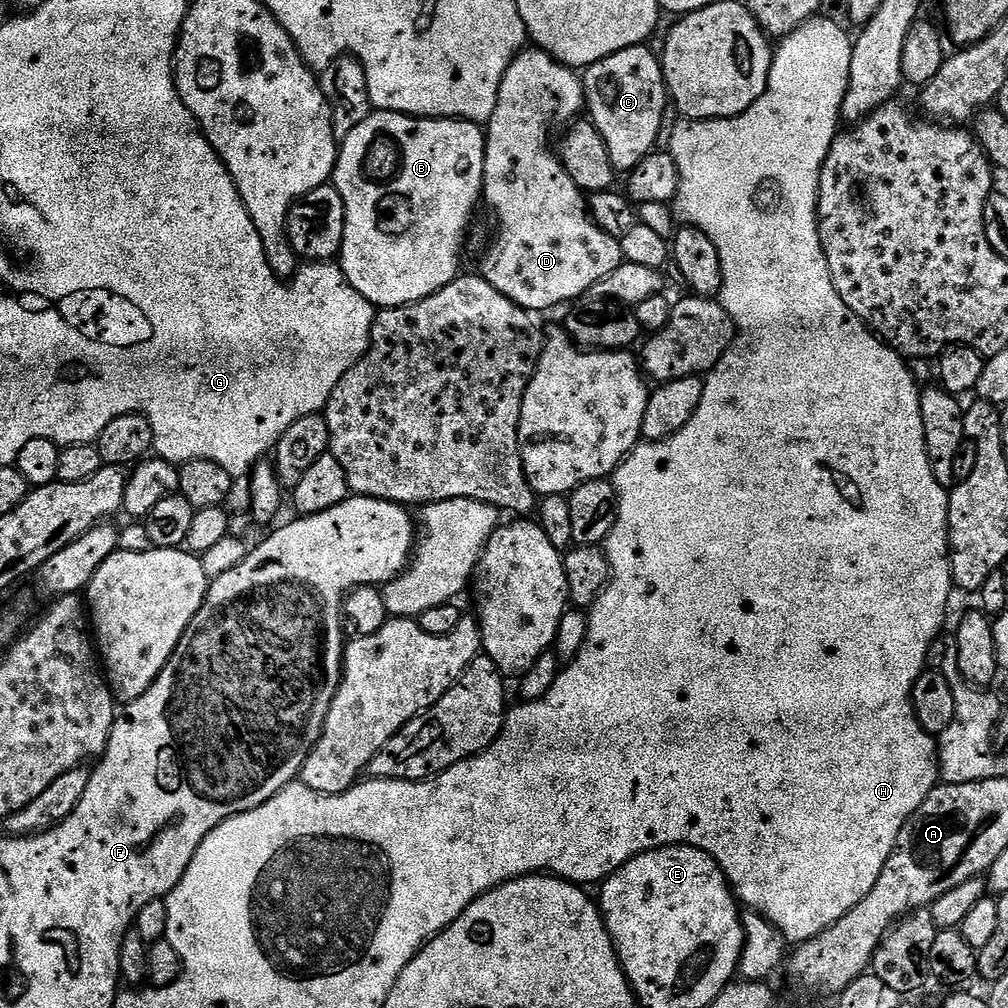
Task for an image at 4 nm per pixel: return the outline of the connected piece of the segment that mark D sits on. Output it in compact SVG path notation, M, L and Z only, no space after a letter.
M528 46L502 78L494 114L486 125L482 200L492 207L500 229L484 256L482 275L518 306L541 314L579 296L587 297L595 284L622 263L619 239L600 229L585 209L560 200L540 204L540 184L572 184L564 163L548 145L548 131L559 124L571 125L585 108L581 73L560 64L550 53Z

